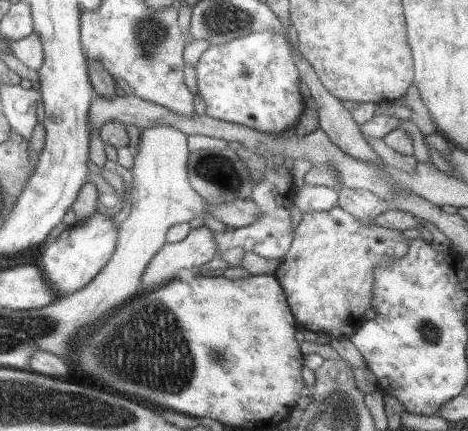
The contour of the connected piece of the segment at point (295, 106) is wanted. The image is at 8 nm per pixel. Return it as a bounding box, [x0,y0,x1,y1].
[195,30,306,134]

